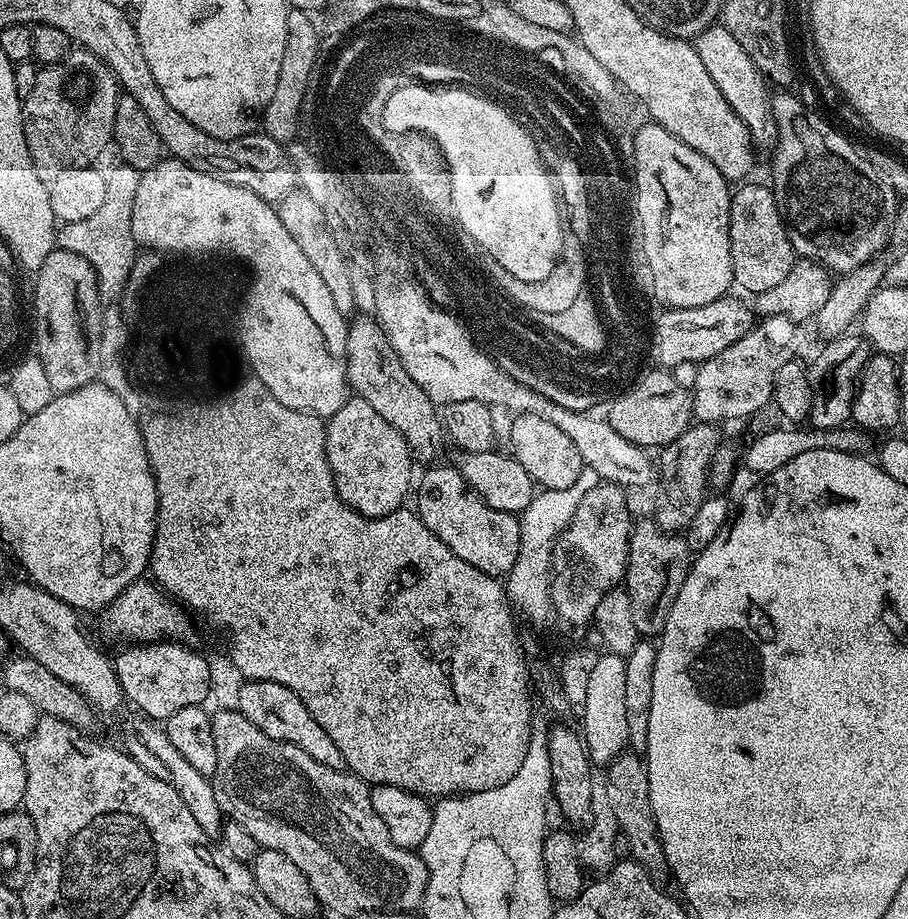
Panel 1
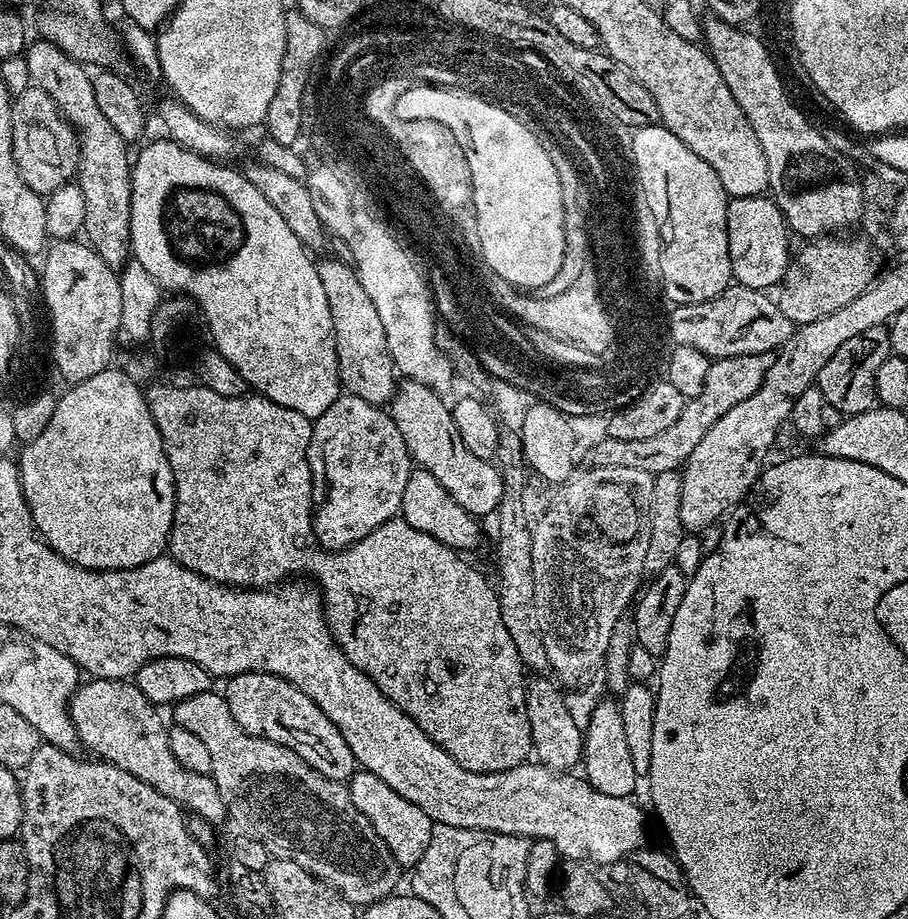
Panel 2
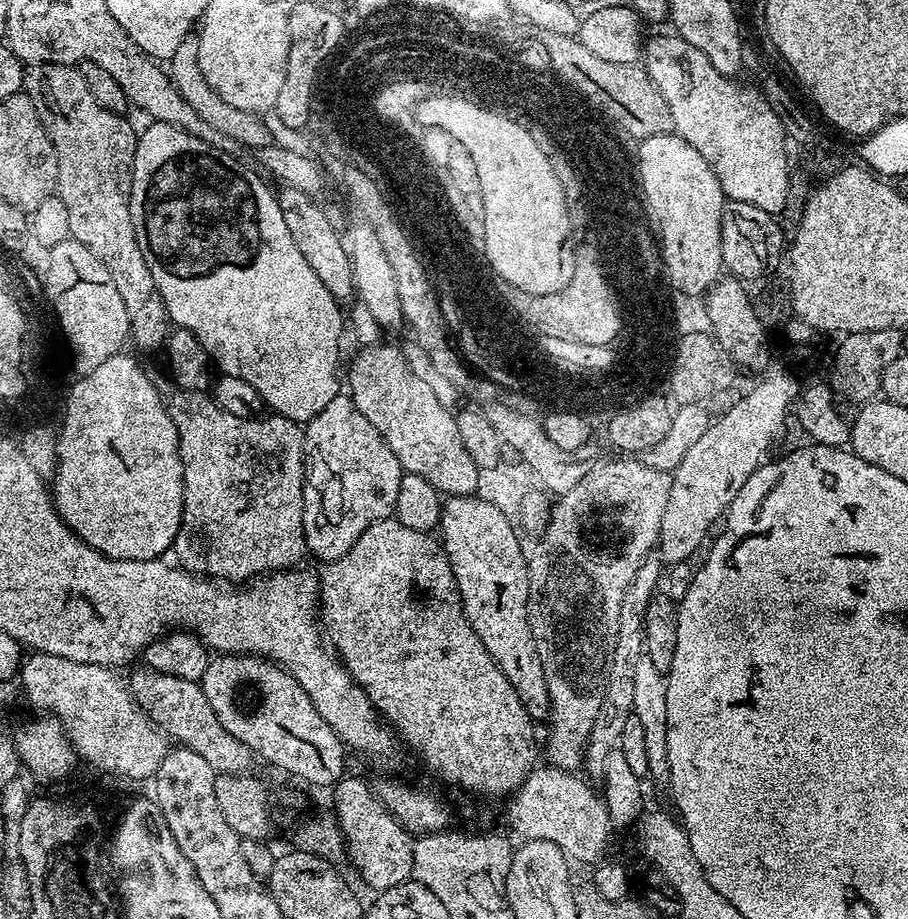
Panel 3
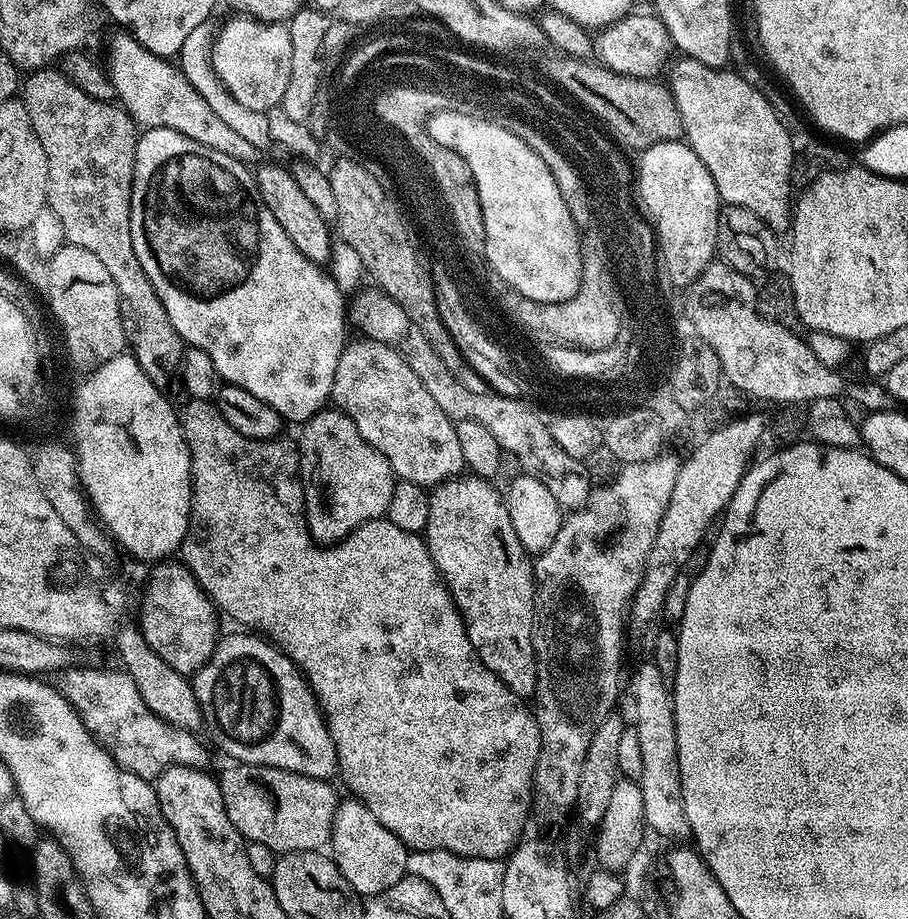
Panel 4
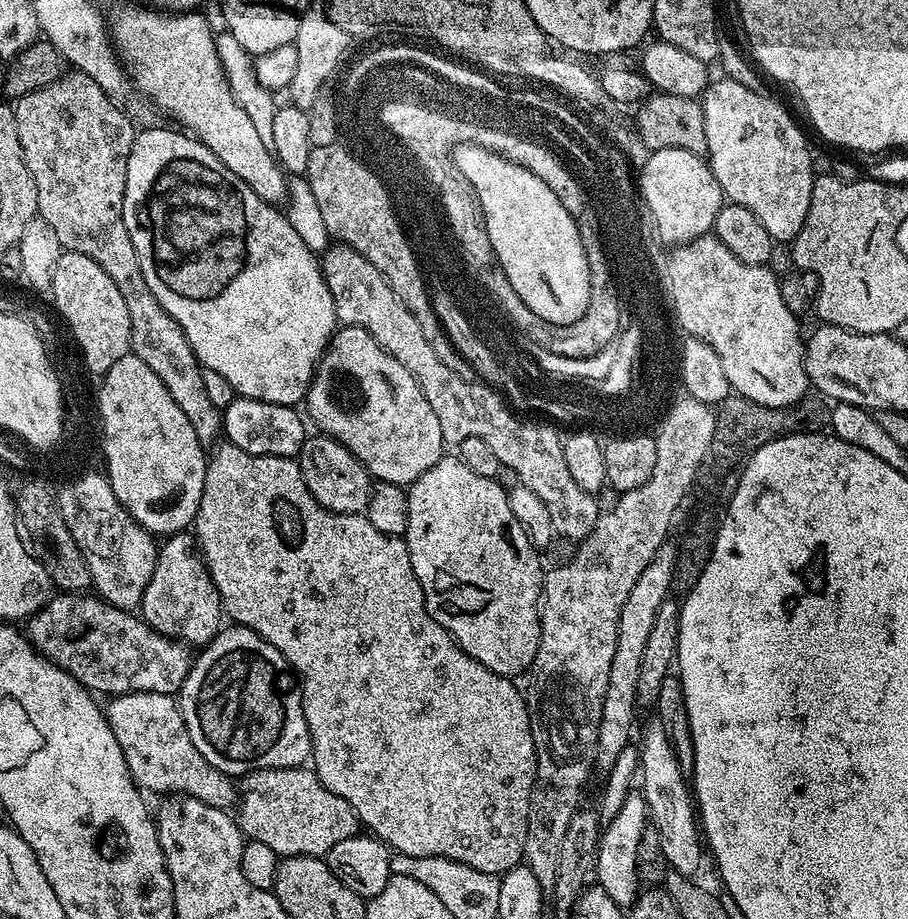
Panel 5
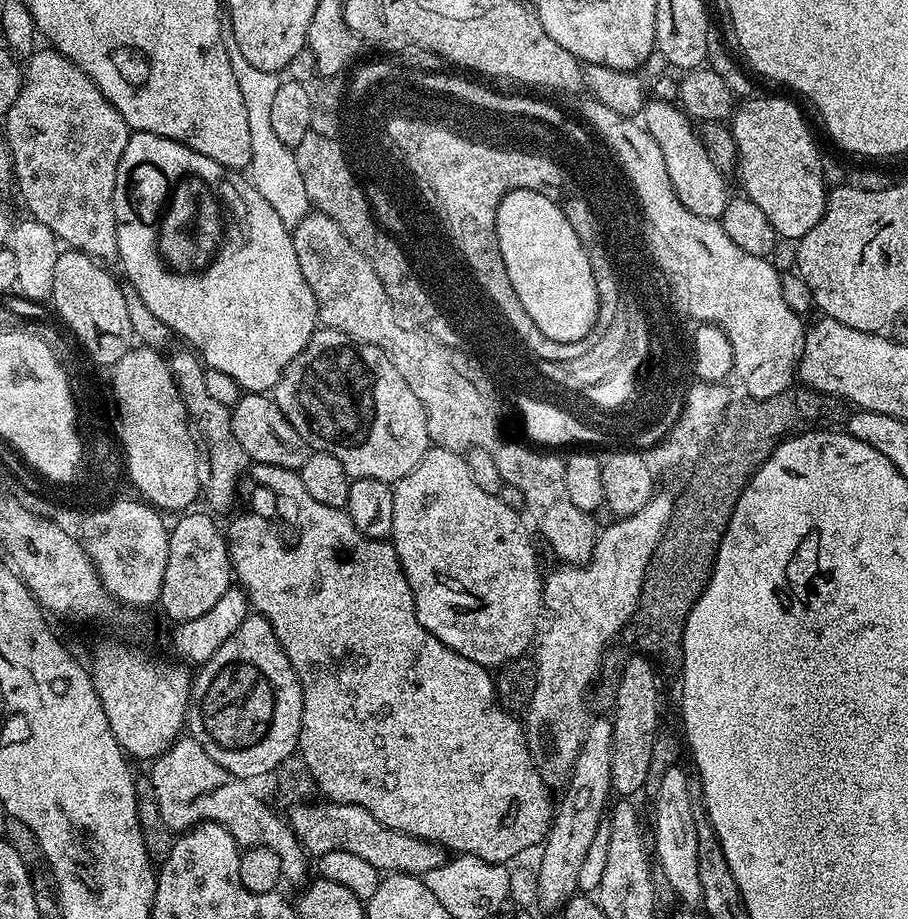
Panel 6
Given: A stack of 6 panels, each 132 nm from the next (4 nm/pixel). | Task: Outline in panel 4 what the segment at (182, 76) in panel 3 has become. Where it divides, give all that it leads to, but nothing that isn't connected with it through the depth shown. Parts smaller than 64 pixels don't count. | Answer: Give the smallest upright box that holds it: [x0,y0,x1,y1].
[178,19,273,150]

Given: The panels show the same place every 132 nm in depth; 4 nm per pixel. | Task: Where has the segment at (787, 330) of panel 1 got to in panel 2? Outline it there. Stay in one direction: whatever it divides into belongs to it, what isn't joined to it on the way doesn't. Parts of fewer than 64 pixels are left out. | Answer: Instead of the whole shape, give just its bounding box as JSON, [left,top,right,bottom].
[596,353,773,474]

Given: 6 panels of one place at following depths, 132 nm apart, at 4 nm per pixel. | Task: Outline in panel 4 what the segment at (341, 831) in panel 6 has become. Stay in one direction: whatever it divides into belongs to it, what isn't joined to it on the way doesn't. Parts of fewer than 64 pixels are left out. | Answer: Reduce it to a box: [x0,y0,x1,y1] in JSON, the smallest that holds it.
[218,762,338,854]

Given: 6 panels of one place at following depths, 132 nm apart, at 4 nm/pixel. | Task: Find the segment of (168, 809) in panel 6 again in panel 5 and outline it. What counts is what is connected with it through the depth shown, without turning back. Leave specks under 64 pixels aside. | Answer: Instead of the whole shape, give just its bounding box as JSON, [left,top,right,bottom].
[106,692,238,809]

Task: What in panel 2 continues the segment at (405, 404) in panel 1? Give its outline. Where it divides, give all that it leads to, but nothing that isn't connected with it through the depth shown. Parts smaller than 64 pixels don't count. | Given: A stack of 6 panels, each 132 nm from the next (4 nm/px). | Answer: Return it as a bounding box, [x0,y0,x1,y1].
[317,259,398,405]

